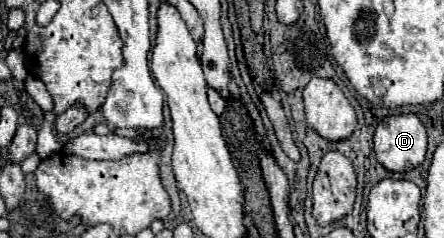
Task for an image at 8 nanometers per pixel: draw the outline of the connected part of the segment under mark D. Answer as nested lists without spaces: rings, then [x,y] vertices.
[[[416,114],[384,118],[374,132],[374,154],[390,172],[404,172],[424,162],[426,130]]]

